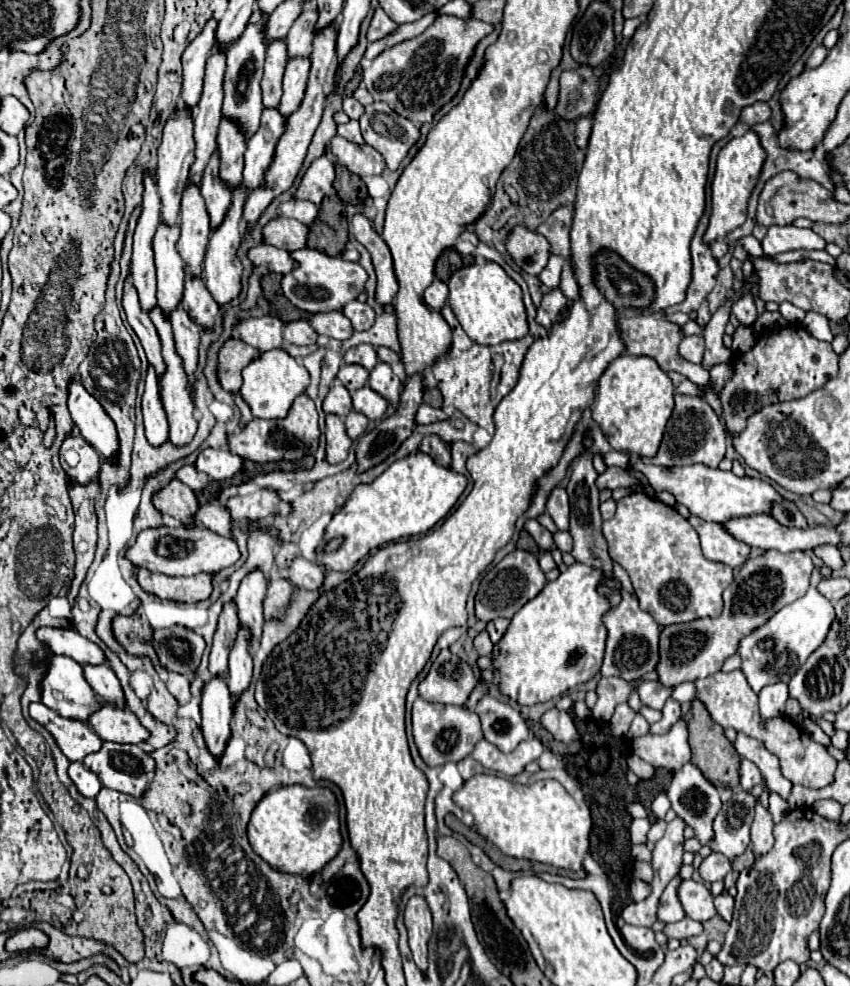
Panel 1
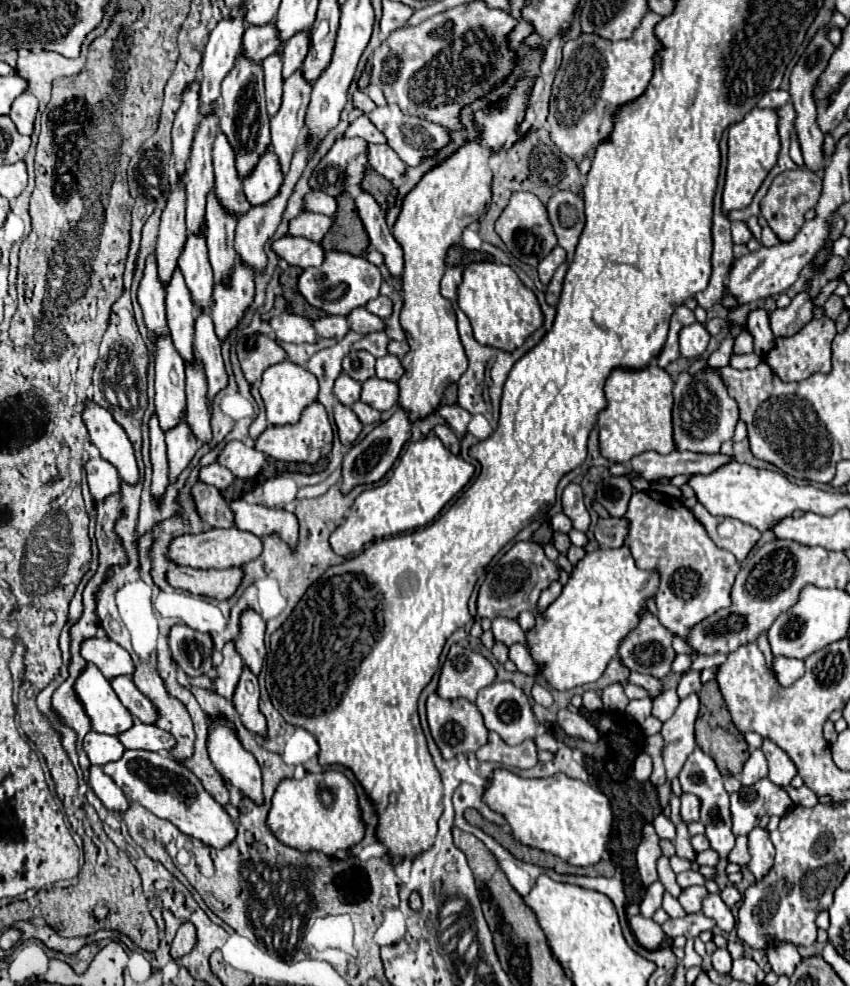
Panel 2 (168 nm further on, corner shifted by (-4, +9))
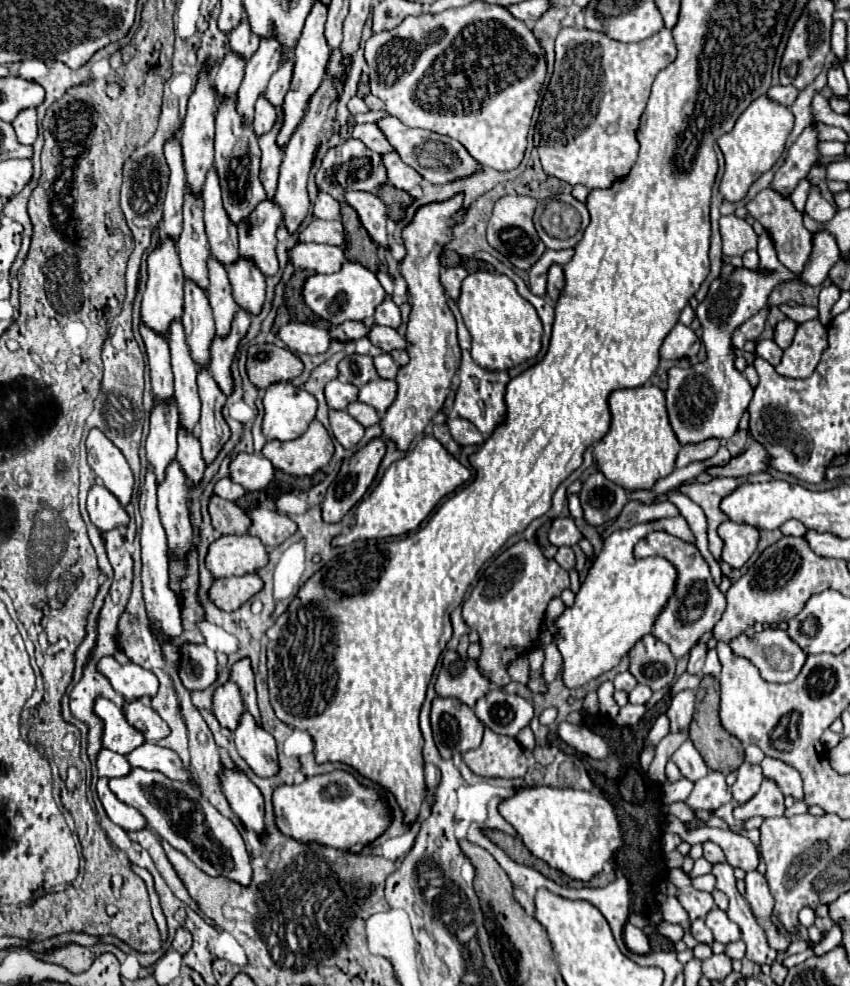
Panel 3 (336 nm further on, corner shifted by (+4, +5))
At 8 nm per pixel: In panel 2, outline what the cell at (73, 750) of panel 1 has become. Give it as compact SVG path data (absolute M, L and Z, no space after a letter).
M89 732L83 740L83 748L91 760L91 764L109 764L123 756L125 746L117 736L101 736L99 732Z

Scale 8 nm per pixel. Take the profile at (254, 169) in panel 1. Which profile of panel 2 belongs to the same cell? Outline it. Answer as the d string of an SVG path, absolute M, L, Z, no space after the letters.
M269 148L253 170L253 176L243 182L243 194L251 206L261 206L279 194L281 184L283 176L277 168L277 156L273 156L273 148Z

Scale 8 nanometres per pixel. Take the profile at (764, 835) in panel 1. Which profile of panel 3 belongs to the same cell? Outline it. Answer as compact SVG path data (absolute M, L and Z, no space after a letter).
M753 870L753 872L747 872L745 876L745 884L747 884L747 902L757 918L757 922L763 926L767 938L769 938L769 944L775 948L775 950L785 950L789 946L787 938L785 936L779 936L777 930L773 928L771 924L771 910L773 910L773 896L769 894L769 888L767 888L767 880L761 872Z

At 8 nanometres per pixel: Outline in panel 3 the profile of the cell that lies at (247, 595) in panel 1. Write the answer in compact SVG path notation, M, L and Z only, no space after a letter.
M241 658L241 660L237 660L237 664L233 664L231 680L239 686L243 702L245 702L245 708L259 722L259 710L257 710L257 700L255 700L255 674L253 674L249 658Z

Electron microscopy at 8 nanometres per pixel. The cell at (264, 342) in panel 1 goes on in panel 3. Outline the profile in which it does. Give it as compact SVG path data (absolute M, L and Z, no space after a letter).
M289 322L279 328L279 340L293 352L301 354L323 354L329 348L329 332L325 328L317 328L313 324Z

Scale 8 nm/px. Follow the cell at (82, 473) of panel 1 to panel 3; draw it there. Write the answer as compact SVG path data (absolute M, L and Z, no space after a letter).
M97 480L87 496L87 512L91 516L91 522L101 530L107 532L115 526L125 526L129 522L129 516L125 508L119 504L119 500Z

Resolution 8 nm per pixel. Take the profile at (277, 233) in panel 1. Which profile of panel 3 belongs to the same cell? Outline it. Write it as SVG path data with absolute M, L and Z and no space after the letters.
M311 220L309 226L305 226L299 232L299 242L317 242L317 244L333 244L341 246L345 242L343 224L341 220Z

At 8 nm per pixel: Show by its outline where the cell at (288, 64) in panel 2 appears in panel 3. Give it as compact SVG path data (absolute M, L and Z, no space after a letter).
M289 60L289 64L281 64L279 70L271 76L265 96L273 106L281 106L281 100L285 98L285 94L289 90L291 74L293 74L293 60Z

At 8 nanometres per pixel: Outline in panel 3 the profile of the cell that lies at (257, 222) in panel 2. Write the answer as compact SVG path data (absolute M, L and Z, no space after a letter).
M237 258L227 268L235 302L251 314L259 314L265 300L265 276L249 264L249 260Z

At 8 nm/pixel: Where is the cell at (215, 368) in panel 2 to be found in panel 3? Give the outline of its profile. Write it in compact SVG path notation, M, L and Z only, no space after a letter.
M197 368L197 384L201 396L199 440L203 446L203 460L209 464L215 460L215 456L229 438L229 426L221 414L227 398L221 388L217 388L217 382L213 380L209 368Z

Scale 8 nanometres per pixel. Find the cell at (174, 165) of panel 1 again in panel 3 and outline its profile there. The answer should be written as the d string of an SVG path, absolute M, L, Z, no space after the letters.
M165 236L159 238L159 244L149 252L147 256L147 290L143 294L143 302L141 302L141 318L143 322L153 328L155 332L161 332L167 336L169 324L173 320L179 320L183 314L183 272L181 272L181 262L177 256L177 246L175 240Z

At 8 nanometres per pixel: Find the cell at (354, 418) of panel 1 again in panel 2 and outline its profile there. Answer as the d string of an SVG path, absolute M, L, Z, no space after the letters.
M355 402L351 408L353 408L353 412L359 416L359 420L363 424L375 424L381 418L381 412L375 410L375 408L371 408L371 406L367 406L365 402Z

